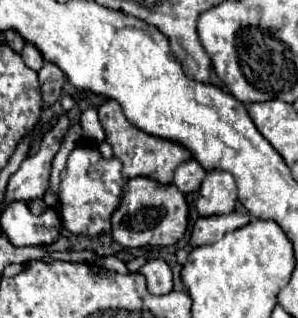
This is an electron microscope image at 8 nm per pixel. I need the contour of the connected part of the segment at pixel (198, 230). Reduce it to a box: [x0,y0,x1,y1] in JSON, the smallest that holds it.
[191,213,249,245]

